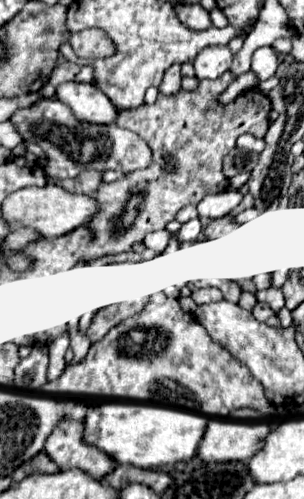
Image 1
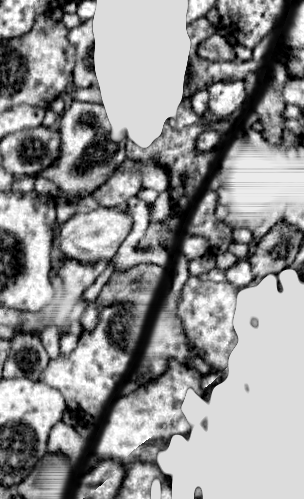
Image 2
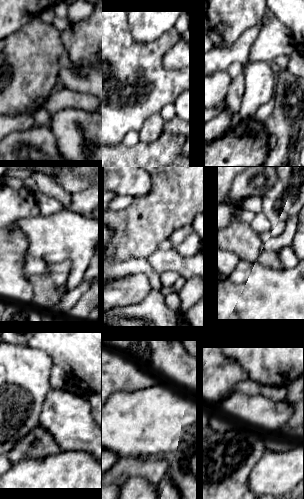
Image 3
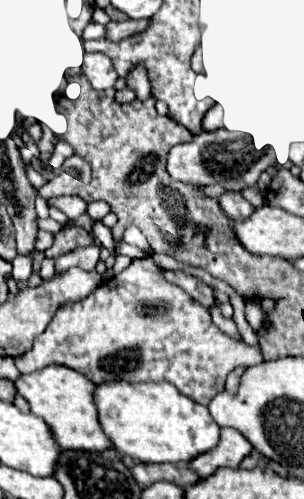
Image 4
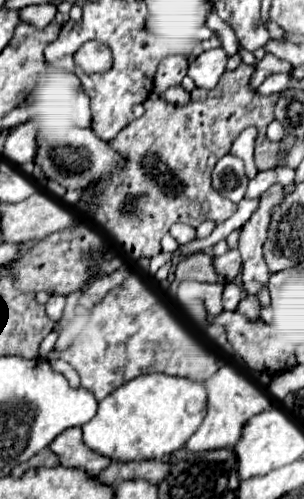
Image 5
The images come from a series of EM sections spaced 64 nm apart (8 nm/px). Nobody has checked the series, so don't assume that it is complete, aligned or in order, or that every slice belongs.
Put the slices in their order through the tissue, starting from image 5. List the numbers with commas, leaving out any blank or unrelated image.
5, 4, 1, 3, 2

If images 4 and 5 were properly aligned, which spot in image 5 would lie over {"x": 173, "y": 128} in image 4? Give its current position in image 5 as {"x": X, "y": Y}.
{"x": 129, "y": 134}

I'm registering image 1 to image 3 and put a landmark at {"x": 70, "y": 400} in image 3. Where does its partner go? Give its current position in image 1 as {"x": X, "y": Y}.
{"x": 73, "y": 417}

